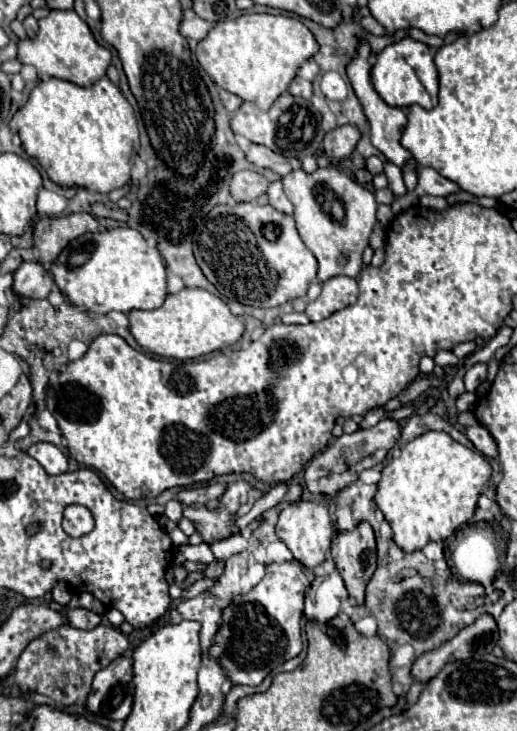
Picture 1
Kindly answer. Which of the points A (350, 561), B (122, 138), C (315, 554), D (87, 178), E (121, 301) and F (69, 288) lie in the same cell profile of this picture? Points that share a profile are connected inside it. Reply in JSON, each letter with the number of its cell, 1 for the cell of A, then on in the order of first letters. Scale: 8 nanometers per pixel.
{"A":1,"B":2,"C":3,"D":2,"E":4,"F":4}

